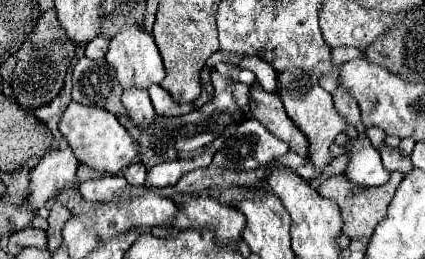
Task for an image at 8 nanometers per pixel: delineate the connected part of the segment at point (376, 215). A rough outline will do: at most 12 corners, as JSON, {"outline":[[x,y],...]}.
{"outline":[[402,172],[384,186],[362,188],[330,176],[318,188],[338,204],[342,232],[370,238],[386,218]]}

